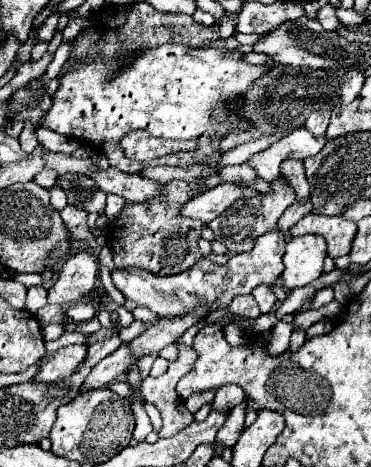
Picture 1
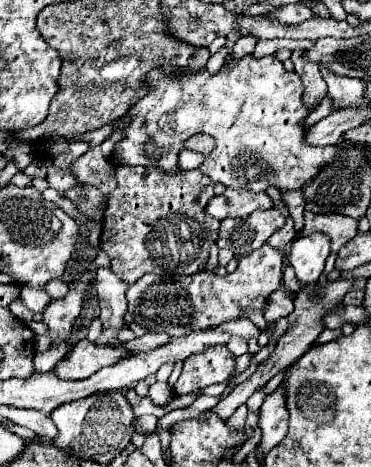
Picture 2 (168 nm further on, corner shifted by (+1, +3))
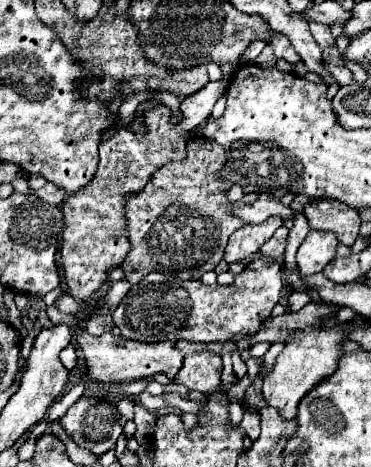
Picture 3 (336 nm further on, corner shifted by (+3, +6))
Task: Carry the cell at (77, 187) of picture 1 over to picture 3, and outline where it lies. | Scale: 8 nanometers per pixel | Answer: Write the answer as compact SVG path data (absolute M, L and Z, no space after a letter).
M46 182L46 186L42 186L40 190L36 190L36 192L32 192L36 198L40 196L44 202L48 202L48 204L52 204L52 206L58 206L58 204L62 204L62 198L64 198L64 194L60 194L60 188L58 186L54 186L54 184L50 184L50 182Z

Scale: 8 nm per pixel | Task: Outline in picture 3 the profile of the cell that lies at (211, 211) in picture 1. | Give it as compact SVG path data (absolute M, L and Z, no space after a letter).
M268 192L246 194L240 202L232 204L232 212L248 224L262 224L270 216L280 216L282 220L294 218L294 212Z

